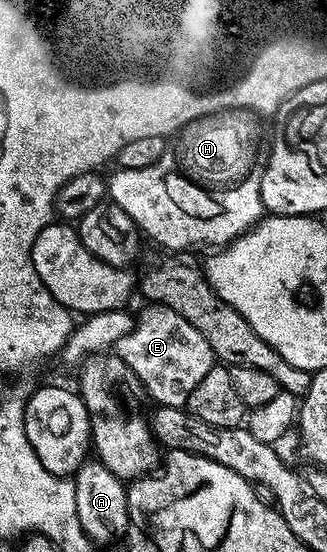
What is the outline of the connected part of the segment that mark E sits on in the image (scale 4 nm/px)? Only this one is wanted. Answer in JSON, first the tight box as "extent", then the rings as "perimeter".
{"extent":[113,304,217,409],"perimeter":[[[144,304],[133,328],[113,347],[116,357],[125,362],[139,381],[142,392],[155,400],[156,406],[168,405],[178,409],[186,406],[189,395],[205,375],[217,364],[213,347],[205,343],[205,335],[177,311],[164,305]]]}

